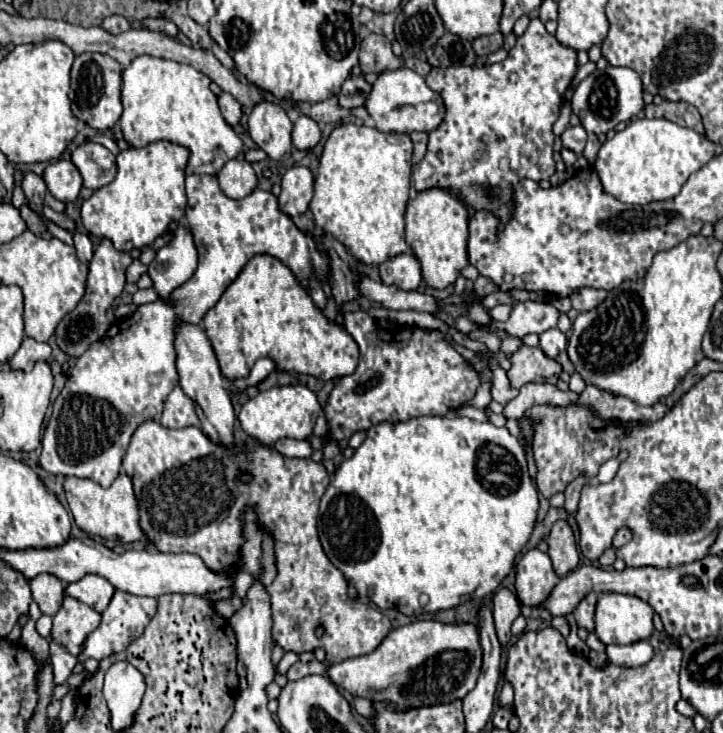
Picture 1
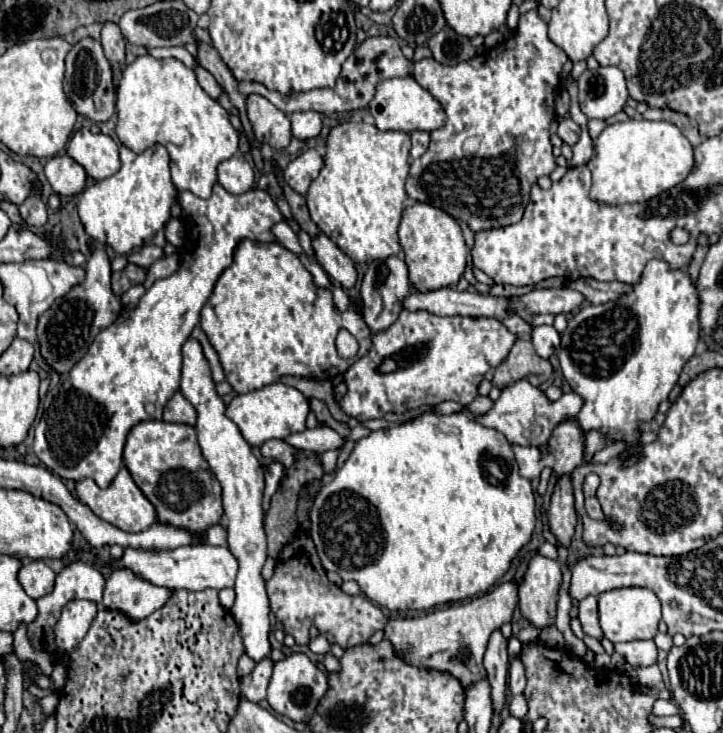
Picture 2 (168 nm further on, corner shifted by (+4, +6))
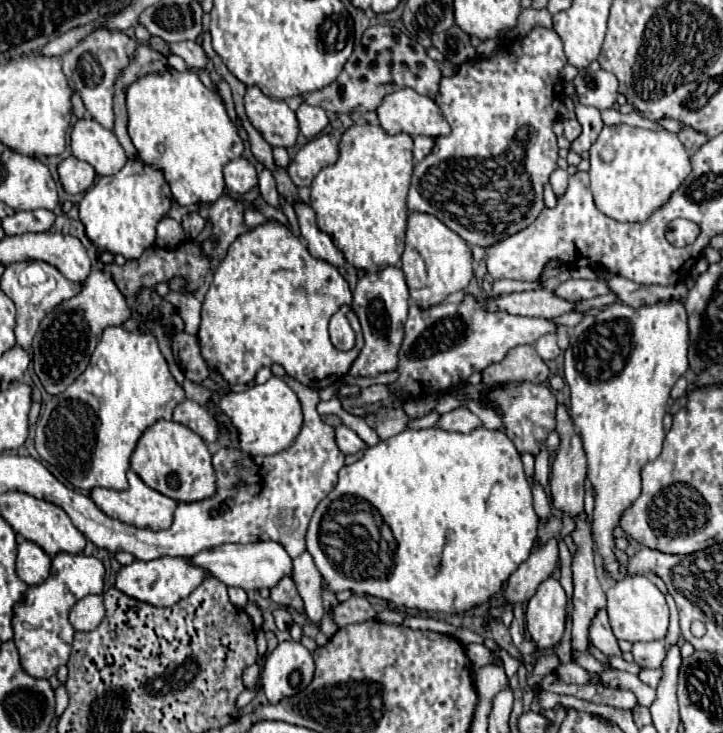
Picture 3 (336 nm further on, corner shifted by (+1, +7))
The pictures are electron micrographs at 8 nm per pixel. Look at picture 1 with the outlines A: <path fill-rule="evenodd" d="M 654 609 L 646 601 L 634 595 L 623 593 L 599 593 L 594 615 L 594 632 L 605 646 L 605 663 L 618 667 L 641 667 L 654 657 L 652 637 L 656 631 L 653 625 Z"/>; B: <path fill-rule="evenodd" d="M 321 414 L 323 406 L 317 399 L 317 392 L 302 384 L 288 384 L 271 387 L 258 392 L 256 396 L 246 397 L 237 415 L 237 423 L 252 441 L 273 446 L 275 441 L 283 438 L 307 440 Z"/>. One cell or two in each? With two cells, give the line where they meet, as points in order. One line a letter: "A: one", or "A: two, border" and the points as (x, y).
A: two, border (649, 640), (636, 640), (627, 644), (612, 643), (605, 646)
B: one

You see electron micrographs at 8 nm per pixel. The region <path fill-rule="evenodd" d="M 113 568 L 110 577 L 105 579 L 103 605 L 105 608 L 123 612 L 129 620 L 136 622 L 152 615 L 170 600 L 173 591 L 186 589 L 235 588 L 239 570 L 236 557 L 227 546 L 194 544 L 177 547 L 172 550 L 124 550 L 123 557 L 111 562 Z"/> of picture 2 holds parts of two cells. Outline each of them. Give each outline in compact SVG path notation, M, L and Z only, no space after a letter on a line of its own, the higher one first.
M194 544L177 547L172 550L124 550L123 557L111 562L112 568L128 568L129 571L148 581L149 584L158 585L161 588L186 589L190 591L202 591L202 589L235 588L235 580L239 570L236 557L227 546L212 546Z
M113 568L109 576L105 579L103 605L123 612L133 622L144 620L162 608L173 592L172 589L149 584L128 568Z

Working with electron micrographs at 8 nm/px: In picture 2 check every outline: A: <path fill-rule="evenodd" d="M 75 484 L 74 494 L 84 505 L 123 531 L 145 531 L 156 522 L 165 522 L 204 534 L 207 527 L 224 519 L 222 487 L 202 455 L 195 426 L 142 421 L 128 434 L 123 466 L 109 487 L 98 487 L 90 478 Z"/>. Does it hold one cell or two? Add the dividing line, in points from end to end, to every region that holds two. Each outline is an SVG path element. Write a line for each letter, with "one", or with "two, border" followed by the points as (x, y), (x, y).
A: two, border (123, 466), (127, 468), (133, 482), (155, 508), (159, 521)

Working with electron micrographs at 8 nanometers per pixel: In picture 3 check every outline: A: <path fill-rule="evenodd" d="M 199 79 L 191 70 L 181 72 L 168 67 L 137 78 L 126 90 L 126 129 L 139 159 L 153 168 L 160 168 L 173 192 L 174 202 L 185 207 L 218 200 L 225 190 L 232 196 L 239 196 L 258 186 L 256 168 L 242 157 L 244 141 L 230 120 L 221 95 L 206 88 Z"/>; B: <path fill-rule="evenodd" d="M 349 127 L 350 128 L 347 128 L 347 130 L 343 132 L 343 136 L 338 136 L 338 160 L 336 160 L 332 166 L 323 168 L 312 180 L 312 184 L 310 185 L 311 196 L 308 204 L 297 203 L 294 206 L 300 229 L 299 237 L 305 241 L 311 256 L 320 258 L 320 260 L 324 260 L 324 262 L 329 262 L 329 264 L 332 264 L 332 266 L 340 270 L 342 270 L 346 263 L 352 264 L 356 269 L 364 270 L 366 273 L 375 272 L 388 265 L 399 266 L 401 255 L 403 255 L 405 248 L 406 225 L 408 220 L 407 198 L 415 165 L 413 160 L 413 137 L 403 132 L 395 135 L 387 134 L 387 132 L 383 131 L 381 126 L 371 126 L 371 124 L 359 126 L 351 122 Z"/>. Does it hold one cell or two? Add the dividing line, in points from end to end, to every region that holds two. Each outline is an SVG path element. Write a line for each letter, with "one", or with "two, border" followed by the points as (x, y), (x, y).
A: two, border (241, 157), (231, 159), (221, 170), (226, 189)
B: two, border (308, 202), (308, 205), (314, 212), (316, 223), (332, 239), (346, 262)

